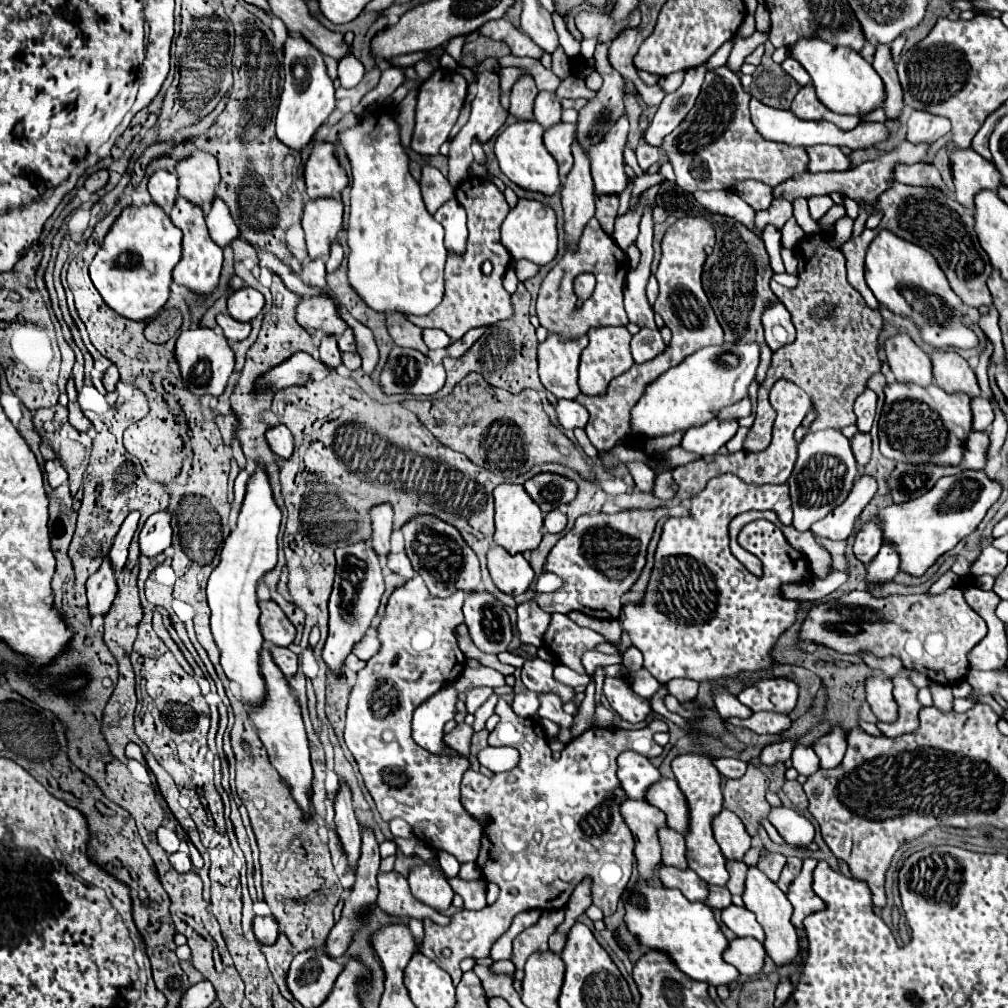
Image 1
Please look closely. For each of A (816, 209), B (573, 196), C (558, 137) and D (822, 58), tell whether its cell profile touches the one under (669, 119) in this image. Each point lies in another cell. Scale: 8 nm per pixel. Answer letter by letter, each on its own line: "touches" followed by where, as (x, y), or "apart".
A: apart
B: apart
C: apart
D: apart

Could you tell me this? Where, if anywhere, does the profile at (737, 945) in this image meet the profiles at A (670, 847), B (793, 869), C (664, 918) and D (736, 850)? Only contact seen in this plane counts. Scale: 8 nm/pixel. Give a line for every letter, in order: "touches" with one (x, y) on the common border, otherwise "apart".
A: apart
B: apart
C: touches (729, 962)
D: apart

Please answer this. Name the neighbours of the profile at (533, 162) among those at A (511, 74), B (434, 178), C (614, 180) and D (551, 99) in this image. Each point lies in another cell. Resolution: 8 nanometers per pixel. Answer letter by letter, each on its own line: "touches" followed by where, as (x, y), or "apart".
A: apart
B: apart
C: apart
D: touches (539, 124)

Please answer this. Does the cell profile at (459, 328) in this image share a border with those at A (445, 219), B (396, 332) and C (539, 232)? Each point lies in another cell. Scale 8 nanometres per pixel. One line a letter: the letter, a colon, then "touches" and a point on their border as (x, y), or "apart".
A: touches (466, 226)
B: touches (412, 322)
C: touches (500, 237)

